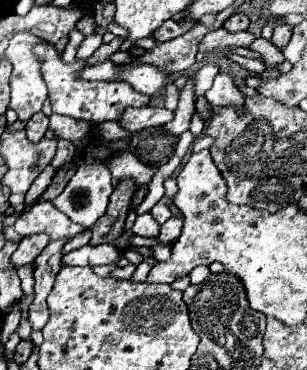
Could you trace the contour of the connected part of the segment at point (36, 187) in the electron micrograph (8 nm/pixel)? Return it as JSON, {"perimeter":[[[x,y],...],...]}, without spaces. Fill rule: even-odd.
{"perimeter":[[[47,166],[43,172],[33,181],[29,190],[25,195],[25,203],[26,207],[35,203],[39,196],[41,196],[44,191],[51,184],[53,176],[55,175],[55,168],[51,166]]]}

